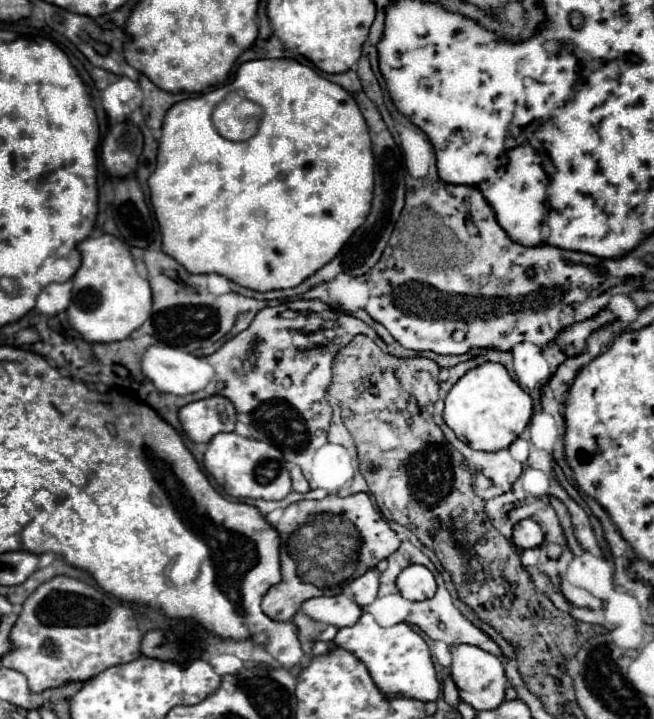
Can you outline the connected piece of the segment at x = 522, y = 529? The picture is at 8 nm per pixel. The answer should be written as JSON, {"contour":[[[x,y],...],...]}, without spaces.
{"contour":[[[523,519],[513,527],[513,543],[517,549],[533,549],[543,543],[543,531],[533,519]]]}

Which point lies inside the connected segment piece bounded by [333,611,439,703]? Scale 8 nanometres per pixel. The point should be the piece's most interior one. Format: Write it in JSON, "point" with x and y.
{"point":[397,658]}

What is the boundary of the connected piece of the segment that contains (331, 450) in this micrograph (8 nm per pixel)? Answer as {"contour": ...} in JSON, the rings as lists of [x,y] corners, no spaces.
{"contour":[[[327,443],[315,455],[311,469],[311,489],[325,489],[329,493],[329,485],[347,485],[353,475],[353,459],[345,447]]]}

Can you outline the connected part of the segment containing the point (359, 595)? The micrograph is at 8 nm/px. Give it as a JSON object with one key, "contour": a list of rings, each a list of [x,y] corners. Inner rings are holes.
{"contour":[[[369,569],[365,575],[361,575],[349,583],[349,591],[351,591],[355,603],[359,603],[359,607],[363,607],[363,609],[375,601],[377,587],[379,587],[377,569]]]}

